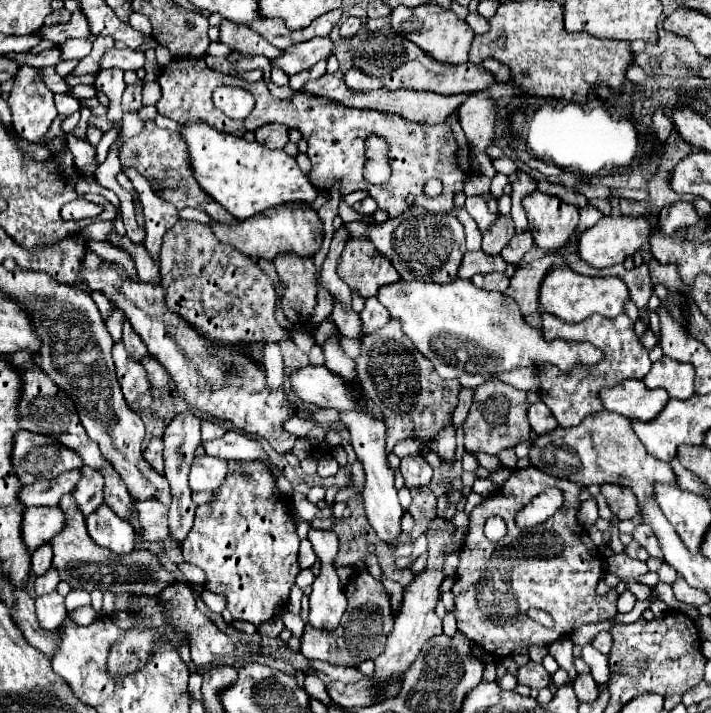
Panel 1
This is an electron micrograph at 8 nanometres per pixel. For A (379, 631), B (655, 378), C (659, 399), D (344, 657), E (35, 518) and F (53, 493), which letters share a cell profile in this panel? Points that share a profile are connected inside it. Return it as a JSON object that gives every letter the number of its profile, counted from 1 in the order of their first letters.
{"A":1,"B":2,"C":3,"D":1,"E":4,"F":5}

